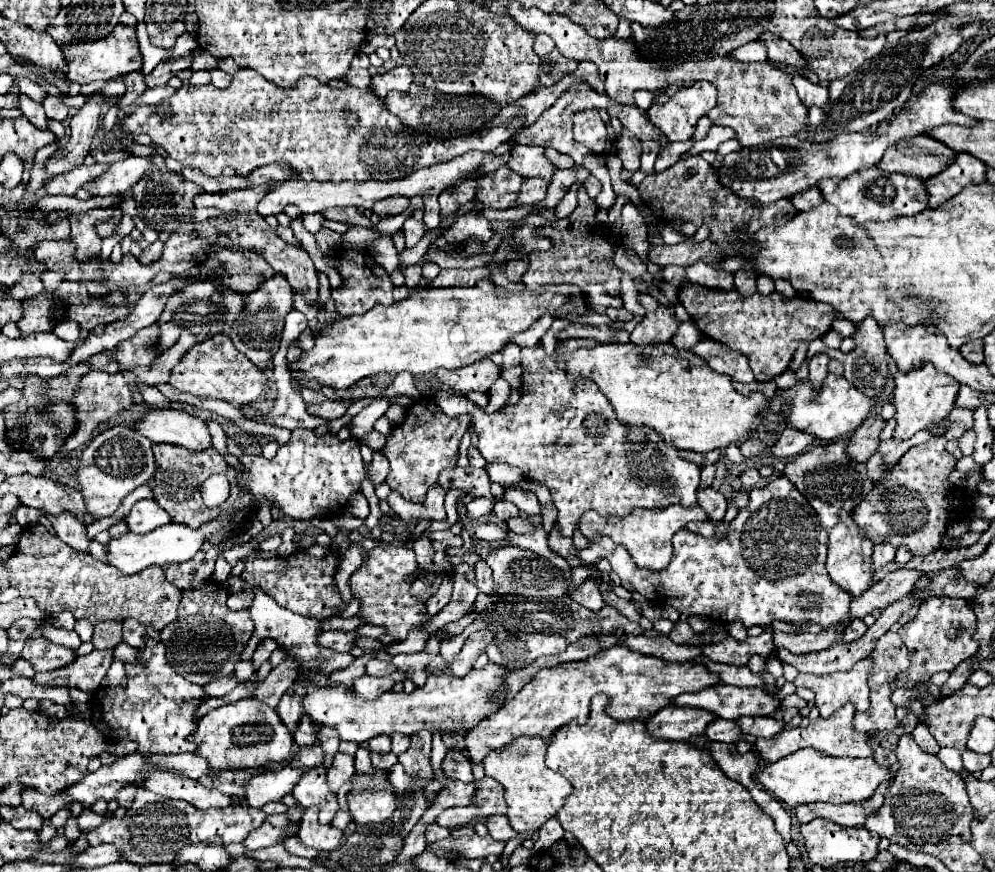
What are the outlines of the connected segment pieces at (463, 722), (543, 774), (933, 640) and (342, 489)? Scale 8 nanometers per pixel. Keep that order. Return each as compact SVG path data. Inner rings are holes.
M487 663L483 669L471 669L465 677L451 677L451 675L429 675L427 683L413 693L383 693L375 701L367 701L349 693L347 687L337 685L333 689L321 687L317 689L311 681L303 681L307 685L307 695L303 699L305 713L313 719L313 723L323 723L333 727L341 739L365 743L371 737L381 733L405 733L415 735L423 727L431 733L437 729L439 733L457 733L473 729L485 715L495 713L503 705L503 683L507 671L495 663Z
M519 737L511 745L507 745L507 749L489 753L483 761L485 775L493 777L505 789L507 819L511 821L511 827L523 835L531 835L547 819L555 817L555 813L559 813L559 809L563 807L567 795L571 795L571 783L559 773L547 769L545 753L547 741L541 741L537 737Z
M931 597L923 601L917 615L909 623L901 625L901 629L897 631L911 653L911 665L897 679L903 679L907 685L915 685L917 681L929 681L929 677L937 671L953 671L961 661L969 659L977 651L977 643L971 639L971 635L975 633L975 625L975 613L965 599ZM951 627L957 627L961 631L955 641L947 637L947 629Z
M295 429L287 445L279 447L275 459L265 459L261 455L239 457L245 473L237 473L241 487L255 495L255 507L263 499L277 503L279 509L291 519L311 519L319 515L335 515L345 507L347 499L361 491L361 481L367 475L365 463L361 459L359 443L351 437L349 441L339 441L333 435L319 439L309 429Z

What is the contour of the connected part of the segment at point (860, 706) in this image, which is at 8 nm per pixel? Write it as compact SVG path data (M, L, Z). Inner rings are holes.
M863 659L847 673L831 673L831 675L807 675L799 673L795 679L797 687L807 687L815 693L815 707L821 717L831 717L837 709L851 703L857 711L865 711L869 707L869 685L867 677L873 661Z

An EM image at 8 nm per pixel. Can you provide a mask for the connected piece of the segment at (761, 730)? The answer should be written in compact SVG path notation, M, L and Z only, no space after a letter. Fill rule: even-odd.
M743 717L743 719L737 719L739 727L743 729L743 733L751 733L755 737L773 737L777 733L781 733L783 729L793 729L799 725L799 717L791 719L789 723L785 721L777 721L773 717Z

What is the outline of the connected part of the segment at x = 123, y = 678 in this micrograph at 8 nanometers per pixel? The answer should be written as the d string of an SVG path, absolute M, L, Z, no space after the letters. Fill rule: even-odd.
M113 661L111 669L107 671L105 679L103 679L103 685L105 687L117 687L117 685L125 685L127 683L127 675L125 675L125 669L123 669L123 663L121 661Z

